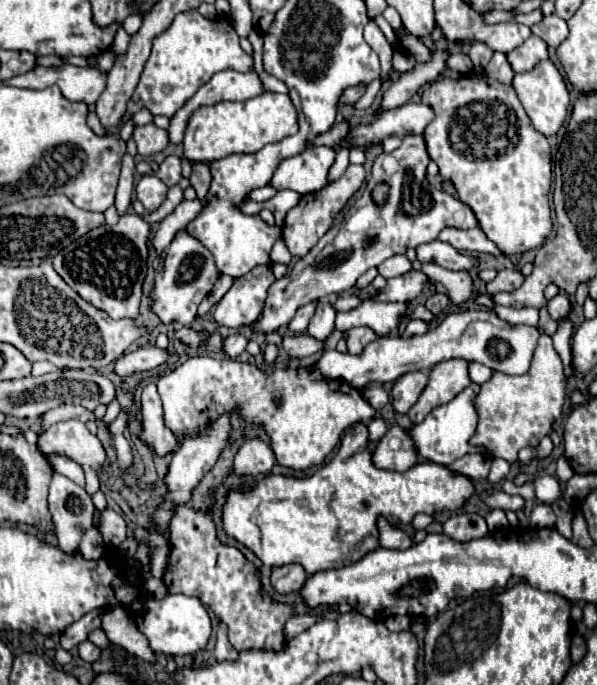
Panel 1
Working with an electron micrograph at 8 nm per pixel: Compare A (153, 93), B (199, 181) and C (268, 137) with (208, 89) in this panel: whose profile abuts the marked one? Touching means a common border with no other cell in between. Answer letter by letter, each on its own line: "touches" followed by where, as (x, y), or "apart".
A: touches (206, 82)
B: apart
C: touches (215, 104)

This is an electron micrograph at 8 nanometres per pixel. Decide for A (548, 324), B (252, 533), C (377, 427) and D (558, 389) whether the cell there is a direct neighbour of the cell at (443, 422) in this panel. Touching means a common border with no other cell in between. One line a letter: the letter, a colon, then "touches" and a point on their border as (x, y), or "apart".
A: apart
B: touches (434, 462)
C: apart
D: touches (477, 424)

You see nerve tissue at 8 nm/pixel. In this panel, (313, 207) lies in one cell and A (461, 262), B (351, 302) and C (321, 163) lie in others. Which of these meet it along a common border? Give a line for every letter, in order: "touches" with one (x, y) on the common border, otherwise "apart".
A: apart
B: apart
C: touches (317, 190)

